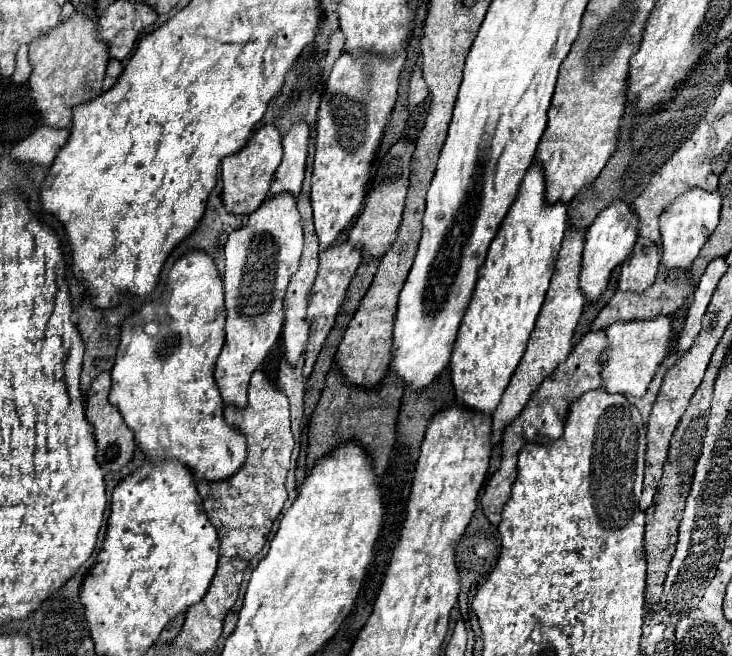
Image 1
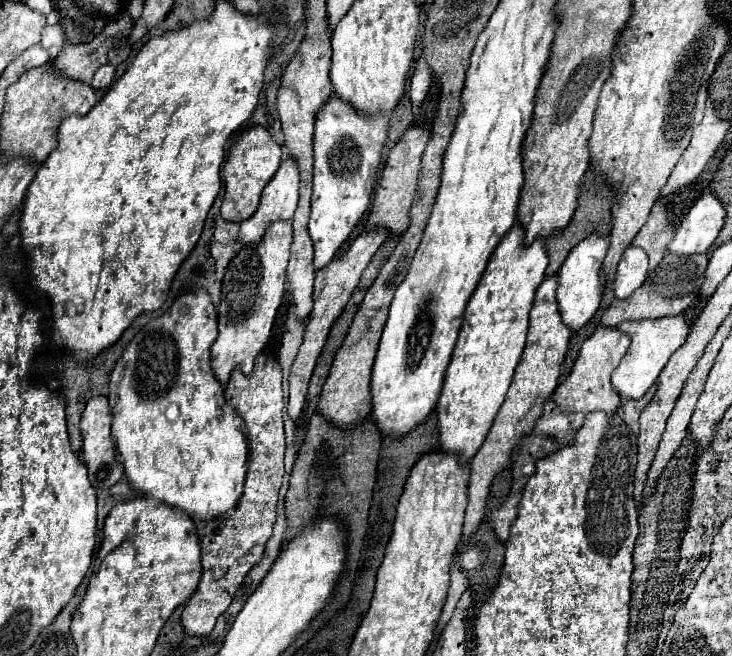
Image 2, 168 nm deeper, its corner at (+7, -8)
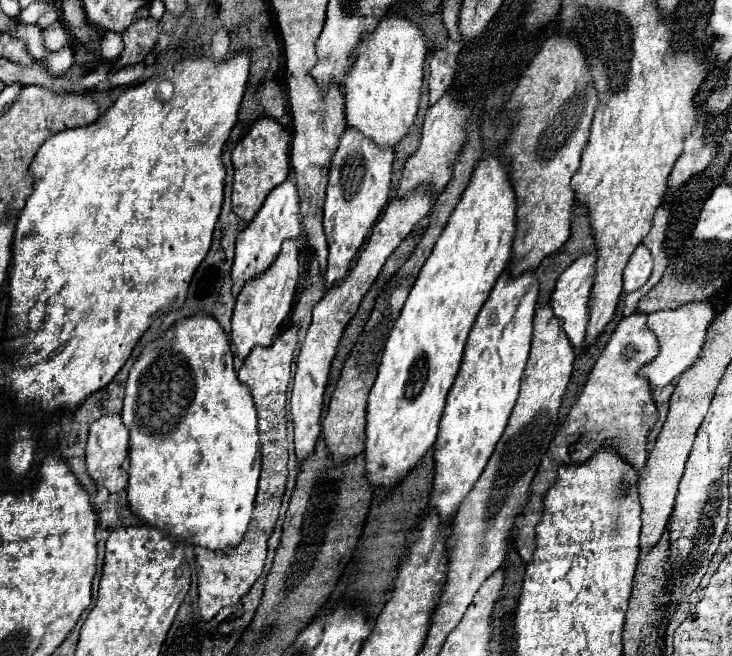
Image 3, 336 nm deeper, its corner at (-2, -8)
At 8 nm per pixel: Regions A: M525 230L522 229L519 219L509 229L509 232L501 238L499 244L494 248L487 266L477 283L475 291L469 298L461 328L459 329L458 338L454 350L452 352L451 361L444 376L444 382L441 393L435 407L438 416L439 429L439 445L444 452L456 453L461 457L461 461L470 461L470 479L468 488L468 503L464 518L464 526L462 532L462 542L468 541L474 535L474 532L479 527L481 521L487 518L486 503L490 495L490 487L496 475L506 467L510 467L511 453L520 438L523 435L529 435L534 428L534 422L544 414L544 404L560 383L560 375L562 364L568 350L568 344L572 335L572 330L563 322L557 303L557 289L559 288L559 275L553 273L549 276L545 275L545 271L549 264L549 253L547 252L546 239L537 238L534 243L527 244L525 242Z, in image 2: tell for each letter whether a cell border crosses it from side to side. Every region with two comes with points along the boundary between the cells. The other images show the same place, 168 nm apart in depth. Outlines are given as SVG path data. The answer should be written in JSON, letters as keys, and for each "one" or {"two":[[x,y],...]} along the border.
{"A":{"two":[[546,276],[536,288],[530,307],[525,344],[505,397],[488,432],[470,460]]}}

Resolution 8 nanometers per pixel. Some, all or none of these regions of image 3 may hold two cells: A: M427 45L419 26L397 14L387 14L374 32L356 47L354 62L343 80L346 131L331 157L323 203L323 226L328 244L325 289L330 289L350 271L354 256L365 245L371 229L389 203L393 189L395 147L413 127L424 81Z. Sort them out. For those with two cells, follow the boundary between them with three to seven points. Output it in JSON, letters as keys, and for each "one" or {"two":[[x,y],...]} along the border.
{"A":{"two":[[347,127],[353,127],[377,145],[390,147],[393,150]]}}

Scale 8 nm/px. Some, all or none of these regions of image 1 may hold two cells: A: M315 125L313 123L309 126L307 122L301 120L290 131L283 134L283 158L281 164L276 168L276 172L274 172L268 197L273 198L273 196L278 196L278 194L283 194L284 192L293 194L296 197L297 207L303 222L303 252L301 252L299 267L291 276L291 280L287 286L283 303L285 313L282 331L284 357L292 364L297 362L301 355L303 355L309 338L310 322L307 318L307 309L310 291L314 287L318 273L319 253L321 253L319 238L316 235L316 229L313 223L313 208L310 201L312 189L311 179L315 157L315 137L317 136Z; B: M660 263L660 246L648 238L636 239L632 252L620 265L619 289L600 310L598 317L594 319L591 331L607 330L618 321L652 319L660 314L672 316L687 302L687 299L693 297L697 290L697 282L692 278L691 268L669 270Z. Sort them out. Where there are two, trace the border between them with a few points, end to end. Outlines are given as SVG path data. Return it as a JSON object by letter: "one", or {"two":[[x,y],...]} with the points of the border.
{"A":{"two":[[309,126],[305,160],[306,168],[297,197]]},"B":{"two":[[660,264],[656,269],[655,279],[646,289],[641,292],[619,289]]}}

